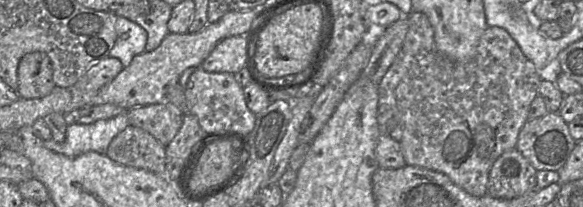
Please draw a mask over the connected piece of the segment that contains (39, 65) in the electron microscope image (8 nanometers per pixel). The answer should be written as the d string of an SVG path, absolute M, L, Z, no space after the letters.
M42 52L28 53L17 68L17 94L22 99L36 99L48 95L54 88L52 65Z

